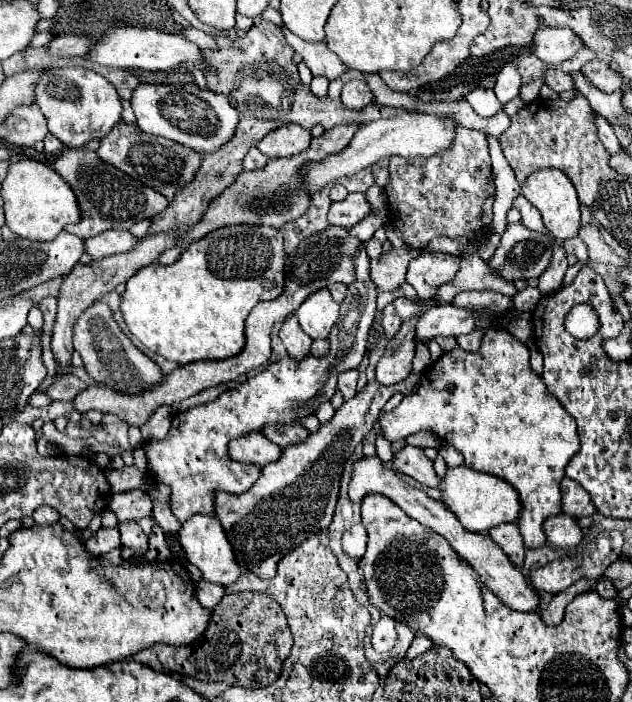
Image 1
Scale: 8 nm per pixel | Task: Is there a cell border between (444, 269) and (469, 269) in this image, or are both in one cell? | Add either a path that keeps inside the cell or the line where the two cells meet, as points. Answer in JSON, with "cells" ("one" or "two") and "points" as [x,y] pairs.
{"cells":"two","points":[[433,298],[437,295],[440,286],[447,284],[457,275],[460,257]]}

